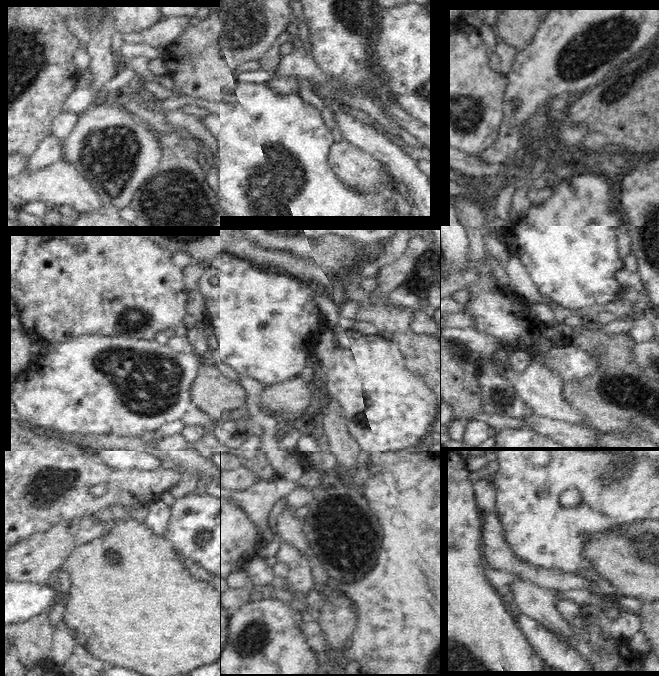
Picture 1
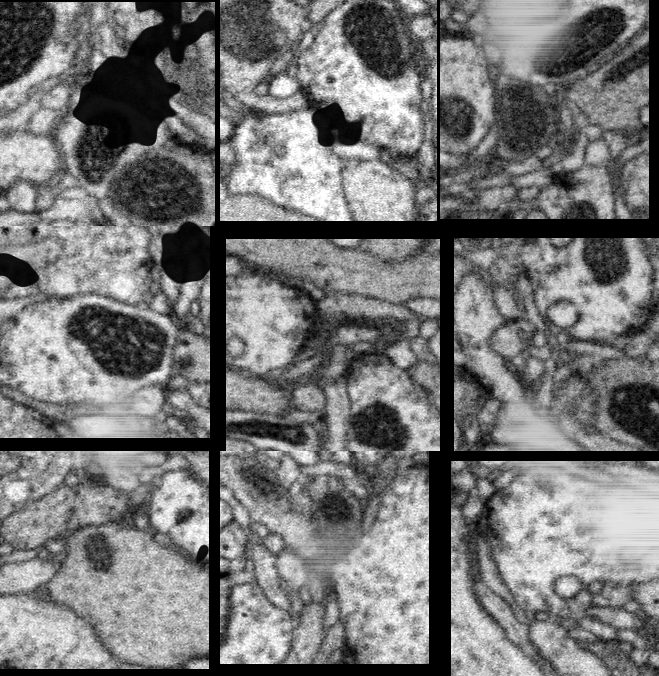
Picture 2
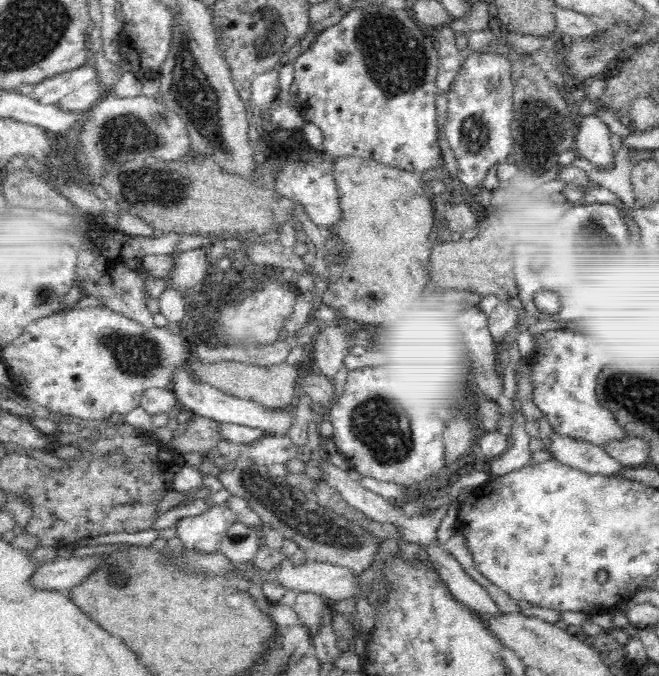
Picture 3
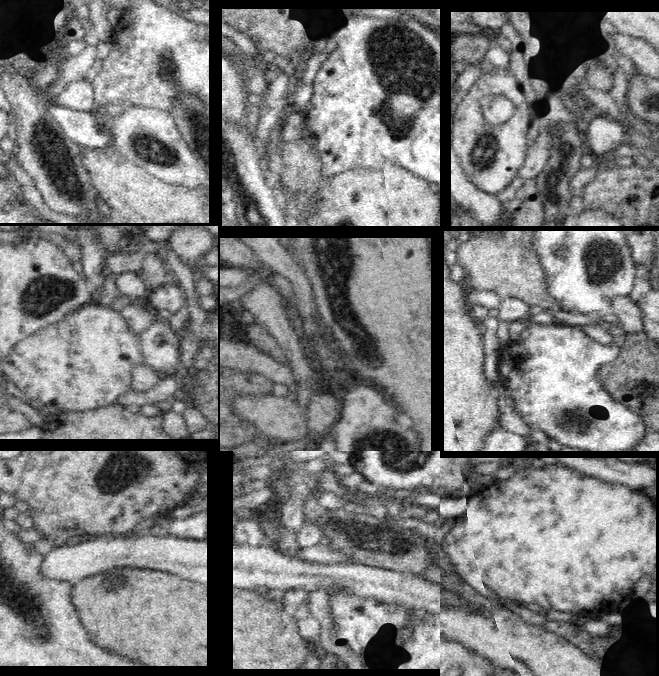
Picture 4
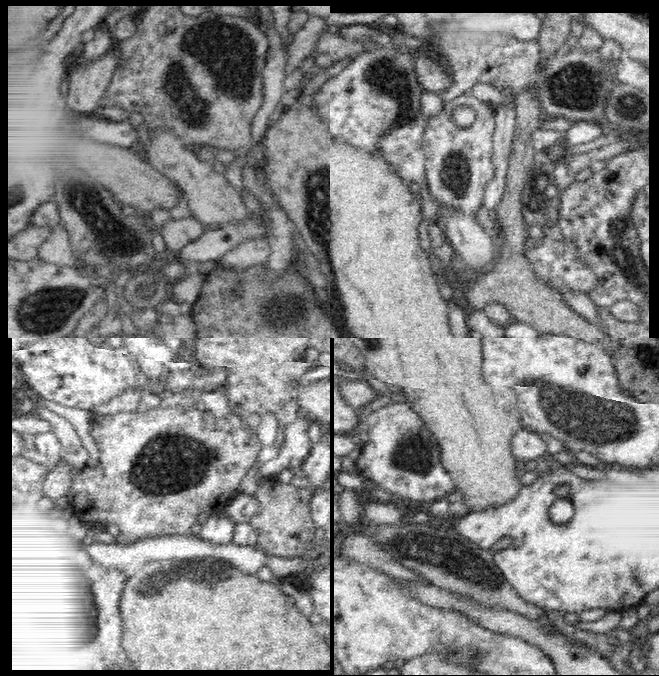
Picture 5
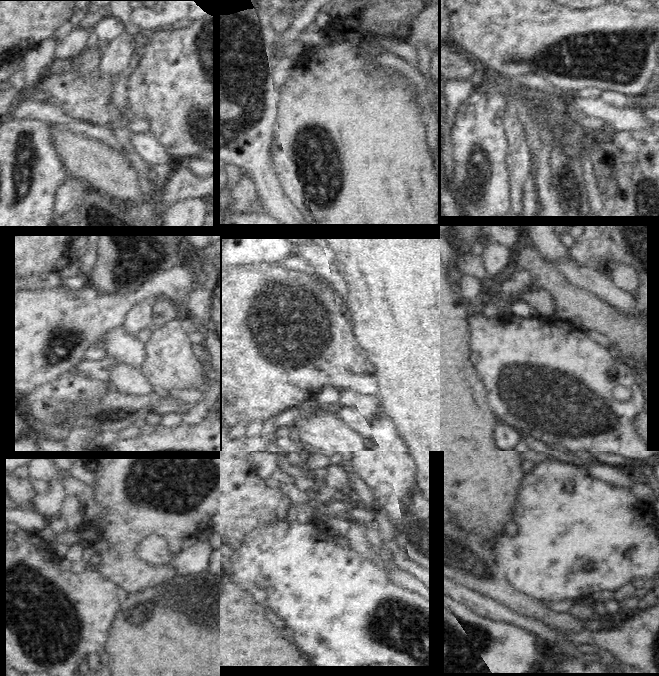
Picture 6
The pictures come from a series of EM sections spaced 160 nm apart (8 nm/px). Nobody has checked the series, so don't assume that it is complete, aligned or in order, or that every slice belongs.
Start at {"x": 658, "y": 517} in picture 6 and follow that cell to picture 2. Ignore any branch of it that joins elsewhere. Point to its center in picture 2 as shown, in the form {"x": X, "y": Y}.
{"x": 468, "y": 343}

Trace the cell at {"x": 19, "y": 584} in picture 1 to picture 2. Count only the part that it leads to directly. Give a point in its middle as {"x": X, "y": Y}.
{"x": 20, "y": 577}

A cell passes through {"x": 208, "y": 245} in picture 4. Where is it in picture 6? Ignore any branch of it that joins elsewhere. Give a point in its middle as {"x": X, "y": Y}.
{"x": 188, "y": 215}

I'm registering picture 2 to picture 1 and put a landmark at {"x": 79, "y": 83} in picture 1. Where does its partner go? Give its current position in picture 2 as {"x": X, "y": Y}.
{"x": 62, "y": 69}

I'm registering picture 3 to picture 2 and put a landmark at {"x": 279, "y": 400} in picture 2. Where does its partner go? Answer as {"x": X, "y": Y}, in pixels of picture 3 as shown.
{"x": 273, "y": 386}

